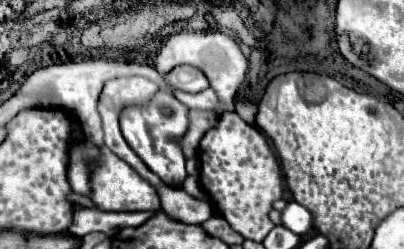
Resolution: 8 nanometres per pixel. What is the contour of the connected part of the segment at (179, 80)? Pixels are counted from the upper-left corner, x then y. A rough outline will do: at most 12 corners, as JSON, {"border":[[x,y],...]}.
{"border":[[178,66],[168,82],[184,92],[210,88],[208,78],[194,66]]}

